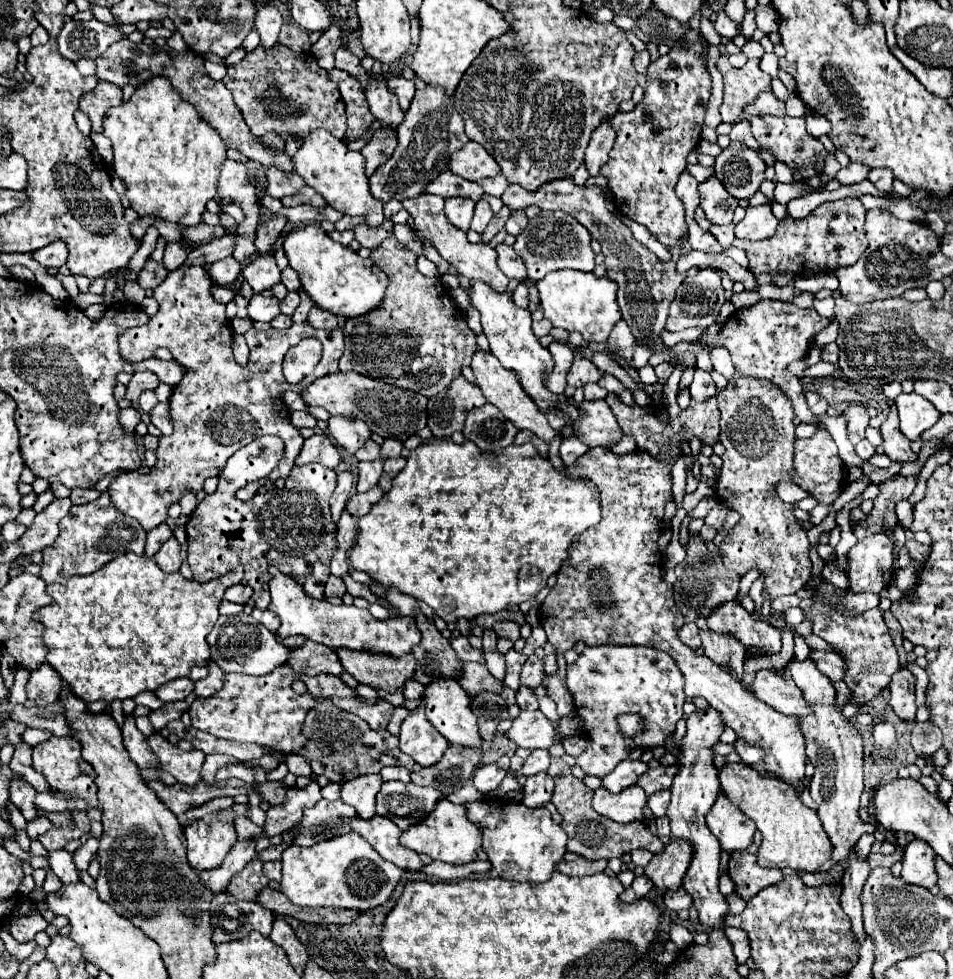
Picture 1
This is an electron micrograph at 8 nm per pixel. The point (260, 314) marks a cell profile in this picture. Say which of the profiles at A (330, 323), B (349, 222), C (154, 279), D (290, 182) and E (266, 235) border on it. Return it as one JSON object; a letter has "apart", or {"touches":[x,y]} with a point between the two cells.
{"A":"apart","B":"apart","C":"apart","D":"apart","E":"apart"}

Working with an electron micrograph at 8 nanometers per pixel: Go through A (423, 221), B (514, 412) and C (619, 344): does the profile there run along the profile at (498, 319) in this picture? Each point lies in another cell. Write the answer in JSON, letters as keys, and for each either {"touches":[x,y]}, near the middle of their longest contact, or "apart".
{"A":{"touches":[488,286]},"B":{"touches":[518,381]},"C":"apart"}

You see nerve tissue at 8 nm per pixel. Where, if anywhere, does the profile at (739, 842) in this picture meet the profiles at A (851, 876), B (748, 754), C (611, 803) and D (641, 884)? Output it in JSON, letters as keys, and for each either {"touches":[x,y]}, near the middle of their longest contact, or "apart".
{"A":"apart","B":"apart","C":"apart","D":"apart"}

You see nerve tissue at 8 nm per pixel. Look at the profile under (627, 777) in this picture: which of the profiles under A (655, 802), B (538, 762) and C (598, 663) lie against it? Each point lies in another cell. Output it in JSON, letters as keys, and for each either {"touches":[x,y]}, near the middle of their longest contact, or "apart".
{"A":"apart","B":"apart","C":{"touches":[615,767]}}

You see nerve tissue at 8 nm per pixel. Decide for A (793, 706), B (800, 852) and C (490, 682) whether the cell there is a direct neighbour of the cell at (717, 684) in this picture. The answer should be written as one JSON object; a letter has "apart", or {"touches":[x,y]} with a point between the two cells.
{"A":{"touches":[772,706]},"B":{"touches":[786,782]},"C":"apart"}

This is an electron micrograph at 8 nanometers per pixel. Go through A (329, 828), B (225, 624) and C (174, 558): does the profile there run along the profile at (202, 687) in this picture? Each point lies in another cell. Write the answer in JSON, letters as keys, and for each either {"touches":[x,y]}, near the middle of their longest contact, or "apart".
{"A":"apart","B":{"touches":[217,665]},"C":"apart"}

